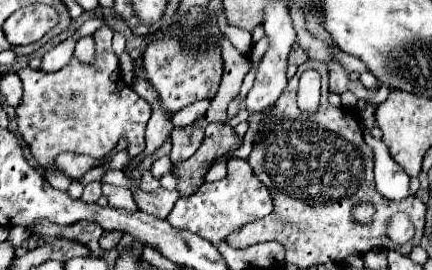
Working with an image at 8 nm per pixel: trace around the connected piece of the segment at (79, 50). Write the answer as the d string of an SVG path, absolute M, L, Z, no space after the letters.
M81 37L75 43L75 57L79 61L83 61L83 63L91 63L93 55L95 55L95 41L93 41L93 37Z

